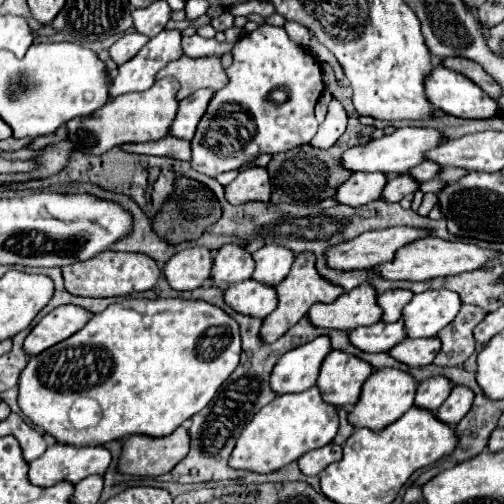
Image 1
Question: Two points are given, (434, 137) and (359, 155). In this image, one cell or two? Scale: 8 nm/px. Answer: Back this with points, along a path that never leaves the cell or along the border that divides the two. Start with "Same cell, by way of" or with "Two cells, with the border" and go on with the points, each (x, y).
Same cell, by way of (362, 163)

